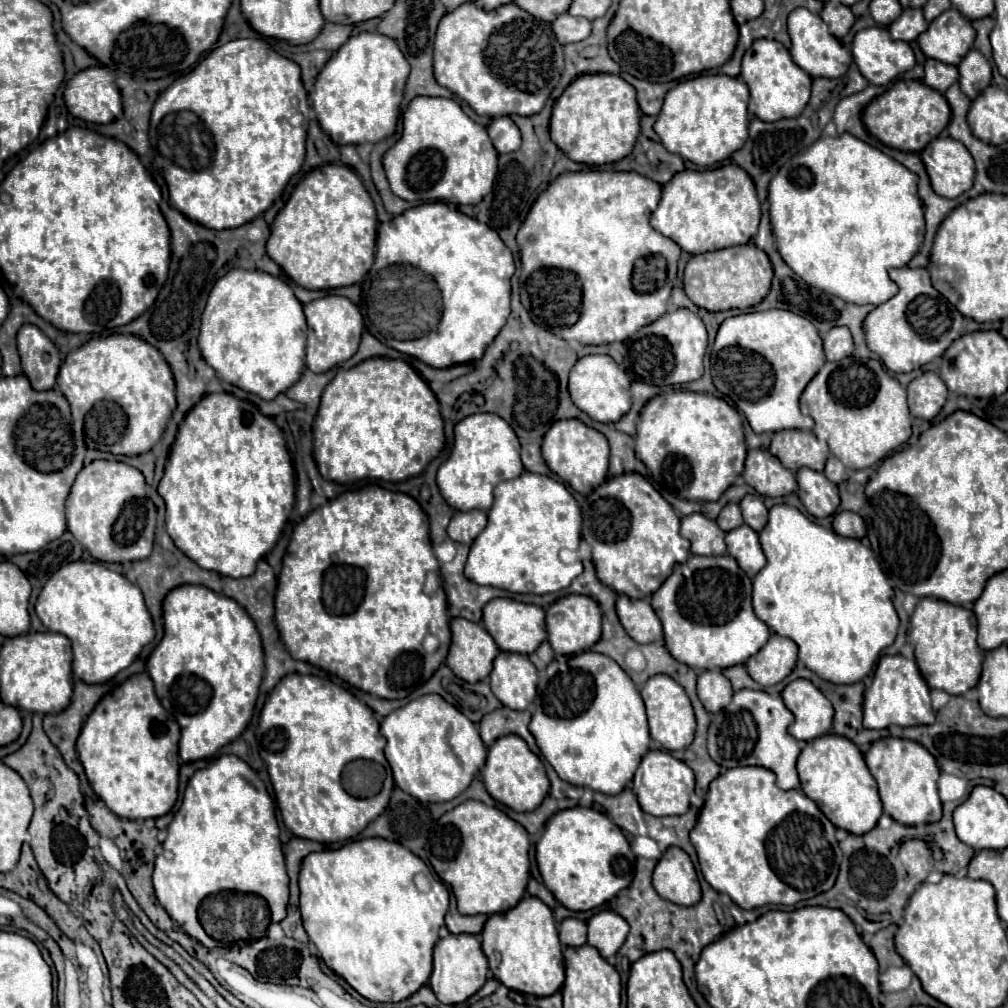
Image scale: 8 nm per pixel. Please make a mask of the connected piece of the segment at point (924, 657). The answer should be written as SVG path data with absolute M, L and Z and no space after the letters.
M922 597L910 617L908 643L916 651L916 663L932 689L964 695L976 687L982 667L982 649L976 643L976 617L970 609L942 599Z

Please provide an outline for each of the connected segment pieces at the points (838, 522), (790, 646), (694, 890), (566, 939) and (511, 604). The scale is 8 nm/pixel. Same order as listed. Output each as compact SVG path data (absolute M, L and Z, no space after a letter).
M840 511L834 515L834 521L832 521L832 527L838 535L844 535L844 537L854 537L854 539L860 539L866 535L866 525L864 519L854 513L854 511Z
M772 635L768 643L746 661L746 669L750 677L762 687L776 685L794 669L796 653L798 647L792 643L792 639Z
M668 847L658 859L652 885L662 899L686 907L698 903L702 895L692 859L680 847Z
M568 917L560 923L558 935L560 935L560 943L564 945L572 945L572 947L584 945L586 943L586 923L580 919Z
M496 597L486 603L482 625L494 637L496 645L502 651L520 651L522 655L530 655L538 649L538 645L546 639L546 625L544 625L544 609L532 603L514 601L510 597Z

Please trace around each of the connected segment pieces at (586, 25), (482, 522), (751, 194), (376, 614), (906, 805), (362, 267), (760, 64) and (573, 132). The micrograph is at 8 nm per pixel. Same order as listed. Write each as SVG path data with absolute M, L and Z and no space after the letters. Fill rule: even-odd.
M562 13L552 23L552 31L554 31L556 39L560 39L560 43L566 45L566 43L576 43L576 41L586 39L592 31L592 23L584 17L574 17L574 15Z
M468 511L468 513L454 513L452 523L448 525L448 537L456 543L464 543L470 545L480 531L486 527L488 517L486 511Z
M738 165L706 171L686 169L662 187L662 199L650 223L656 231L674 239L682 251L696 255L752 241L760 223L760 201L750 175Z
M378 485L346 491L326 505L310 511L292 531L274 595L274 621L280 637L294 659L312 663L376 697L402 699L430 679L430 675L446 659L450 647L444 589L442 607L440 589L434 595L426 595L422 591L428 571L438 571L438 559L430 545L428 515L416 499ZM428 633L440 639L440 647L434 653L426 653L422 647Z
M886 737L874 741L864 759L878 783L884 813L888 813L892 819L904 825L920 825L938 821L942 817L942 805L936 789L940 769L936 767L936 759L932 759L932 755L928 755L928 751L920 743L910 739Z
M326 163L312 169L276 215L266 243L268 255L304 289L336 289L358 283L372 267L376 209L352 167Z
M756 39L752 43L752 47L744 53L740 77L750 89L748 111L762 121L798 117L810 99L812 77L804 69L796 67L796 63L790 57L790 51L774 39Z
M594 73L576 77L556 99L550 119L552 141L572 159L586 165L616 163L630 155L640 133L640 111L634 87L618 75Z

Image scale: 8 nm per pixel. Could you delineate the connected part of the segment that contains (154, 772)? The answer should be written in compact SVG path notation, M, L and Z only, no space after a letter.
M136 673L100 699L80 731L76 751L94 793L112 813L126 819L156 819L166 815L178 797L178 741L180 727L160 705L152 679Z

